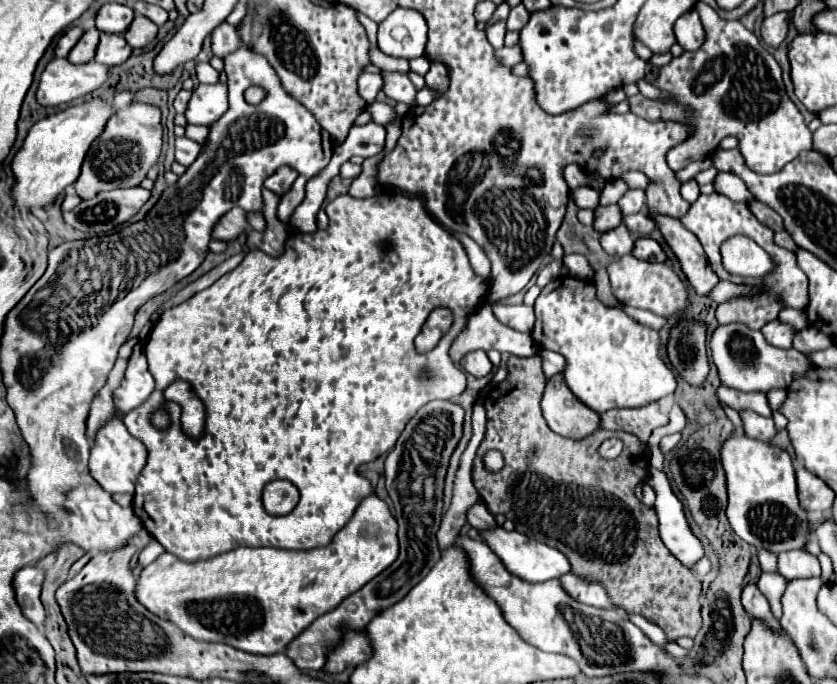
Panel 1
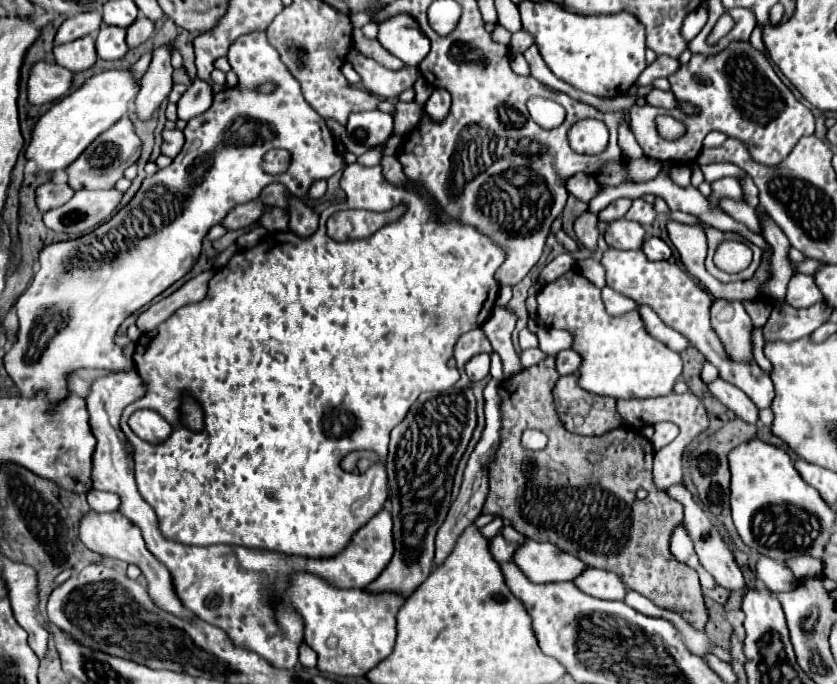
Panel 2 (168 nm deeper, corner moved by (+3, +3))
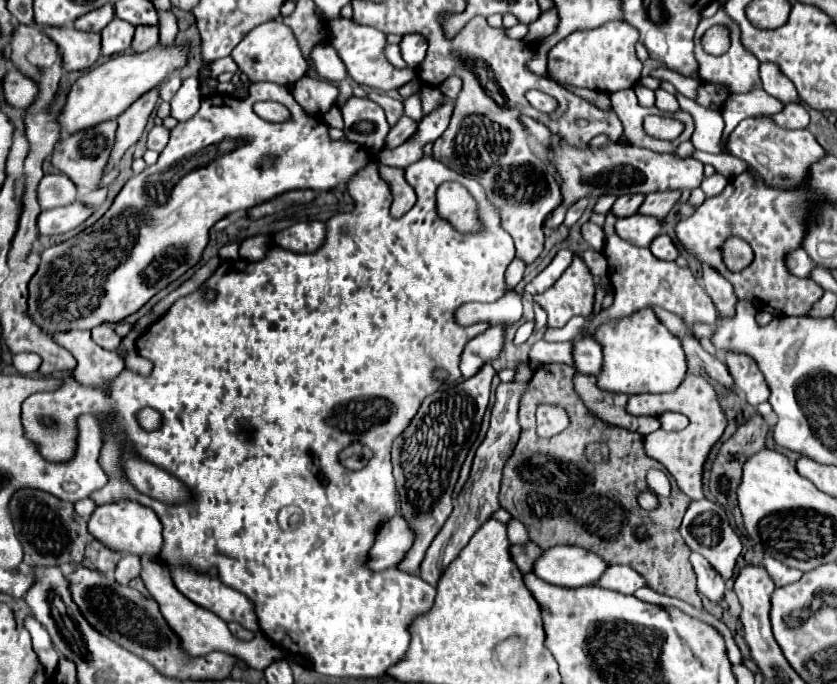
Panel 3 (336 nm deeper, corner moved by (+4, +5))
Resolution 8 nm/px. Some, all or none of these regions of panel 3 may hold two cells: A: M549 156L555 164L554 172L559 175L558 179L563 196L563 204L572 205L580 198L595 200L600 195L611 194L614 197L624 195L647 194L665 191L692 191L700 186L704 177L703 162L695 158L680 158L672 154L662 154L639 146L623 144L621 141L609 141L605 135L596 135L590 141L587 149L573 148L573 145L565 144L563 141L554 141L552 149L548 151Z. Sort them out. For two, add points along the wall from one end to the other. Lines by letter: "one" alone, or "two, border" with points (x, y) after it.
A: one

